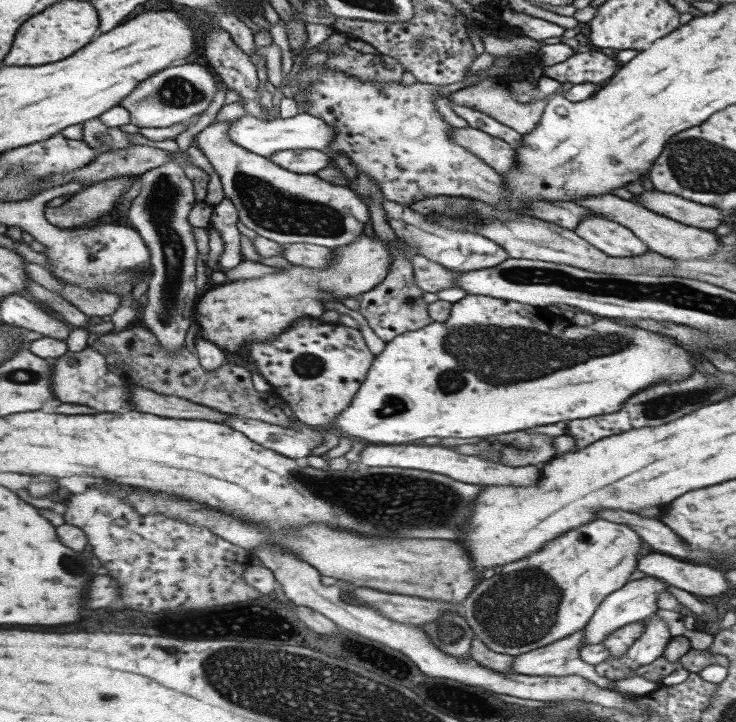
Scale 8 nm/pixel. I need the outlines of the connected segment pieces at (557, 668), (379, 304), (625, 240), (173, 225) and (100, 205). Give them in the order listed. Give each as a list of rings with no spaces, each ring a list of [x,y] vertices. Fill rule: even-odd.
[[[584,630],[561,638],[548,646],[542,646],[514,657],[510,670],[516,674],[530,676],[568,676],[580,675],[590,679],[596,685],[612,689],[614,681],[600,676],[594,666],[581,659],[579,649],[584,639]]]
[[[392,250],[391,252],[395,254],[395,262],[388,272],[388,276],[374,290],[370,290],[370,293],[360,296],[359,309],[374,334],[386,343],[399,334],[418,330],[434,321],[428,314],[428,304],[424,301],[425,290],[420,289],[414,283],[411,262],[405,258],[405,254],[401,251]]]
[[[600,216],[582,218],[574,232],[612,257],[636,257],[649,252],[649,247],[630,230],[608,218]]]
[[[166,161],[144,174],[138,176],[141,180],[140,193],[133,198],[128,212],[128,224],[140,234],[146,242],[150,252],[150,266],[152,266],[152,278],[148,282],[148,302],[144,305],[141,324],[144,325],[166,350],[168,354],[176,354],[185,348],[186,334],[190,328],[195,302],[198,299],[199,290],[196,287],[196,256],[199,253],[196,247],[195,236],[193,235],[192,224],[188,222],[190,207],[193,207],[197,200],[193,182],[184,174],[184,168],[178,161]]]
[[[118,176],[82,188],[61,206],[46,206],[46,220],[60,229],[68,230],[72,230],[72,227],[66,226],[90,224],[92,220],[107,214],[118,204],[118,199],[130,189],[134,179],[134,176]]]

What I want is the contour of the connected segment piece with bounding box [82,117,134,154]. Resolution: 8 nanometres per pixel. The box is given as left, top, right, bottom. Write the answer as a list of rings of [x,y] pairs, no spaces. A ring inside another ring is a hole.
[[[98,117],[82,123],[82,140],[94,149],[96,154],[134,145],[128,133],[118,127],[107,127]]]

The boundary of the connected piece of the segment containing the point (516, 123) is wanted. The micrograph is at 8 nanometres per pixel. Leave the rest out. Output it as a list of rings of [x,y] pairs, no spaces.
[[[484,79],[484,81],[470,85],[469,87],[449,88],[447,93],[449,99],[455,104],[468,106],[484,112],[488,116],[498,120],[498,122],[512,127],[521,135],[528,134],[528,132],[534,130],[534,127],[538,125],[538,121],[540,121],[540,117],[542,117],[542,113],[544,112],[544,107],[546,107],[546,102],[540,102],[538,92],[536,92],[536,100],[534,102],[526,102],[526,104],[516,102],[512,98],[512,94],[506,90],[506,87],[506,84],[496,81],[496,79]]]

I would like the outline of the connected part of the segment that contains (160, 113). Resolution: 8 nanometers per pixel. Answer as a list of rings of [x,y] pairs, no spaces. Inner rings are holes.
[[[198,63],[174,64],[140,82],[134,91],[120,101],[120,106],[130,113],[130,124],[138,128],[166,128],[184,123],[194,115],[204,114],[218,91],[218,77],[211,69]]]

